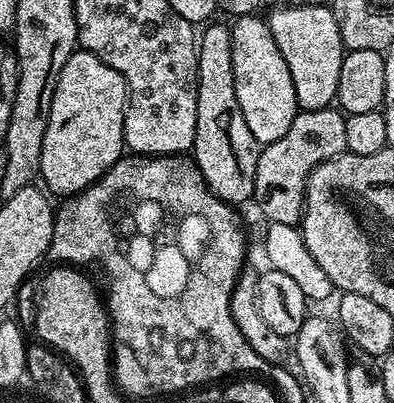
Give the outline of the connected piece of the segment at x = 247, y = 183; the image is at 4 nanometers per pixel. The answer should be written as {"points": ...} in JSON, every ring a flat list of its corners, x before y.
{"points":[[213,21,200,32,197,48,197,124,195,141,191,148,191,158,201,171,205,184,224,203,240,205,253,199,255,189,255,169,259,161,259,144,251,137,251,128,239,109,239,97,235,97,235,69,231,69,231,33,226,24]]}

